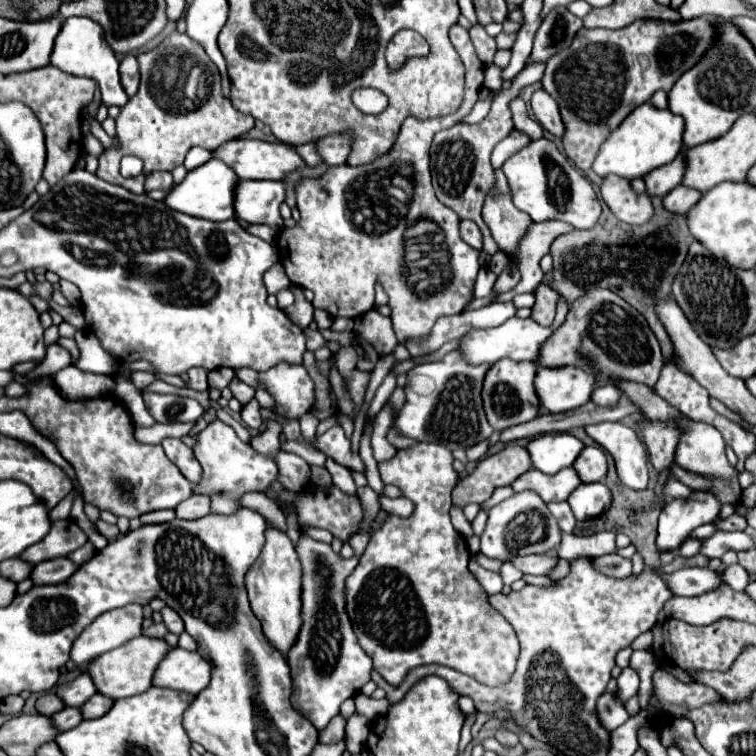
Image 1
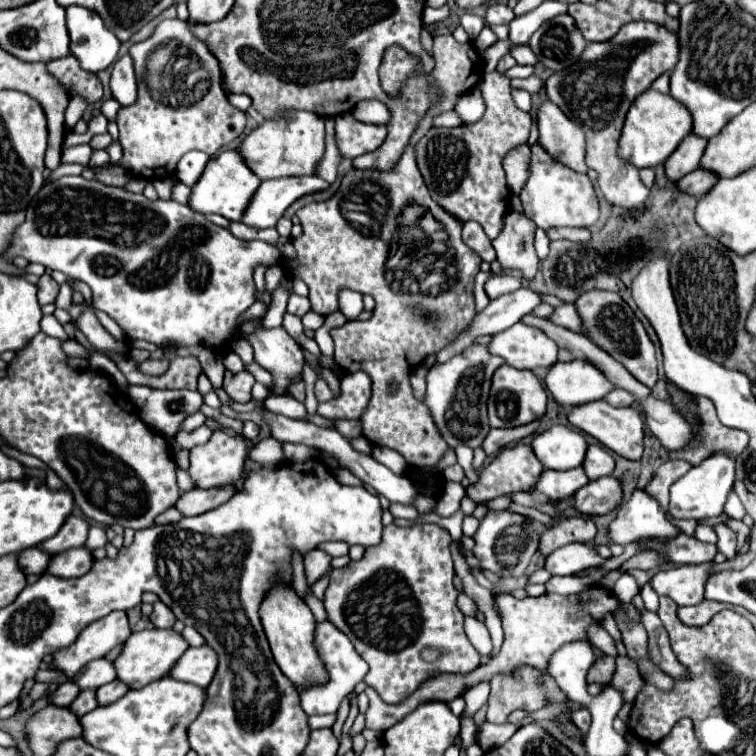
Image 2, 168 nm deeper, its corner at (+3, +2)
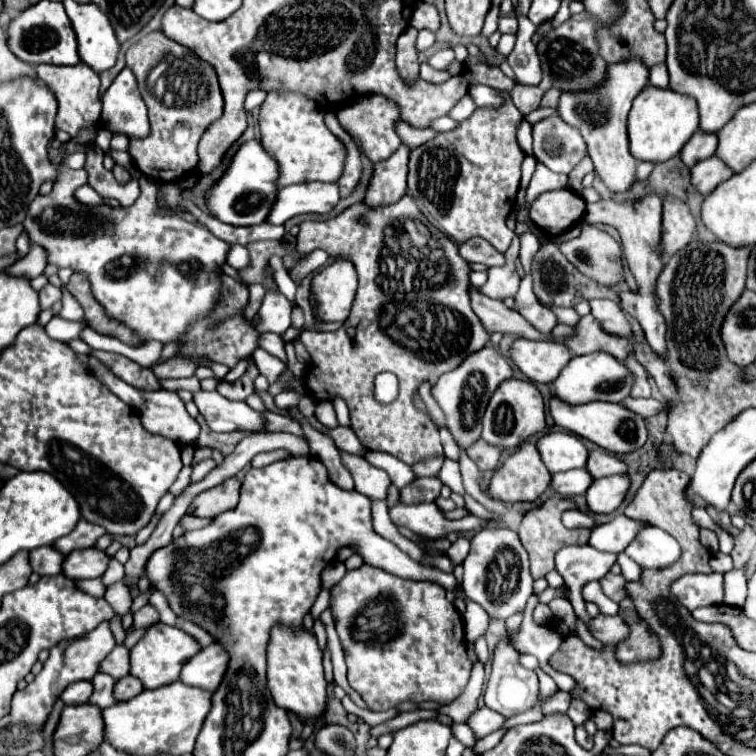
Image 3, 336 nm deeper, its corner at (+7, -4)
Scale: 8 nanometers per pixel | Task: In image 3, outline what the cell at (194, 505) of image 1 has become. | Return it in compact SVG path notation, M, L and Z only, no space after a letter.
M238 478L224 480L222 484L200 492L196 500L192 500L192 504L188 506L188 514L200 518L214 518L220 512L234 508L238 504L238 494L240 494L240 480Z

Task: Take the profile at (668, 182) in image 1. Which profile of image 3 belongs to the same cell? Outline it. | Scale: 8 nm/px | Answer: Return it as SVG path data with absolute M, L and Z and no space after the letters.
M696 132L682 148L680 158L686 168L692 168L696 162L706 160L708 156L714 156L718 146L718 136L716 134L706 134L706 132Z

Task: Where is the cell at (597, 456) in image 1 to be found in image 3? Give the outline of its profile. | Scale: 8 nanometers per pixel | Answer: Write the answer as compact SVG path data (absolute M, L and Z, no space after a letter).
M598 448L598 450L590 452L588 462L586 462L586 470L592 474L594 480L598 480L598 478L614 476L614 474L624 474L626 464L616 454L610 454L610 452Z

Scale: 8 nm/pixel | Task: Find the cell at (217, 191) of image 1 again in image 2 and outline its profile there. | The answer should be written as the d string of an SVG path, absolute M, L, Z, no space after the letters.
M224 150L224 152L220 152L220 156L214 156L208 162L204 174L192 188L188 204L196 212L202 212L202 214L214 212L228 220L240 220L252 200L252 194L256 194L258 186L260 186L260 178L256 178L256 174L252 174L252 170L246 166L242 154L238 150Z

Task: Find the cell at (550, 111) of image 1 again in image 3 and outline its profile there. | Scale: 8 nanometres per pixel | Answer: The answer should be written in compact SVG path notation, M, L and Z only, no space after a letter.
M548 116L534 124L534 156L552 172L570 174L570 170L586 156L586 142L576 128L560 120L560 116Z

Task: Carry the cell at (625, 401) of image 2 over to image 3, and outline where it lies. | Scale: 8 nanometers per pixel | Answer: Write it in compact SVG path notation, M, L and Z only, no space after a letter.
M628 396L622 402L622 406L628 408L628 410L632 410L638 416L654 416L654 414L658 414L664 408L662 402L658 402L654 398L632 398L632 396Z

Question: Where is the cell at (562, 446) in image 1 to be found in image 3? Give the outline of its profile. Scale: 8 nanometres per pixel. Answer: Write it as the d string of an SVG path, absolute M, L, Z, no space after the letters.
M550 432L542 436L536 444L544 466L556 474L574 468L584 468L588 450L576 434L570 432Z

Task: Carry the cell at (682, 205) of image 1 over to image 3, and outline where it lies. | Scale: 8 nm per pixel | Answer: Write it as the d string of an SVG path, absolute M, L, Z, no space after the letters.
M716 156L698 162L692 170L690 170L690 182L692 186L700 192L700 194L710 194L718 184L722 184L724 180L728 180L734 172Z

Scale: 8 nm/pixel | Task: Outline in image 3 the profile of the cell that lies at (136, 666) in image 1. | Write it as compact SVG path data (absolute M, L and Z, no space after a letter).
M162 622L150 626L146 634L136 642L136 646L130 650L130 674L142 682L146 690L154 690L166 684L172 684L178 680L178 674L182 666L200 650L198 642L182 632L176 626L166 626Z

